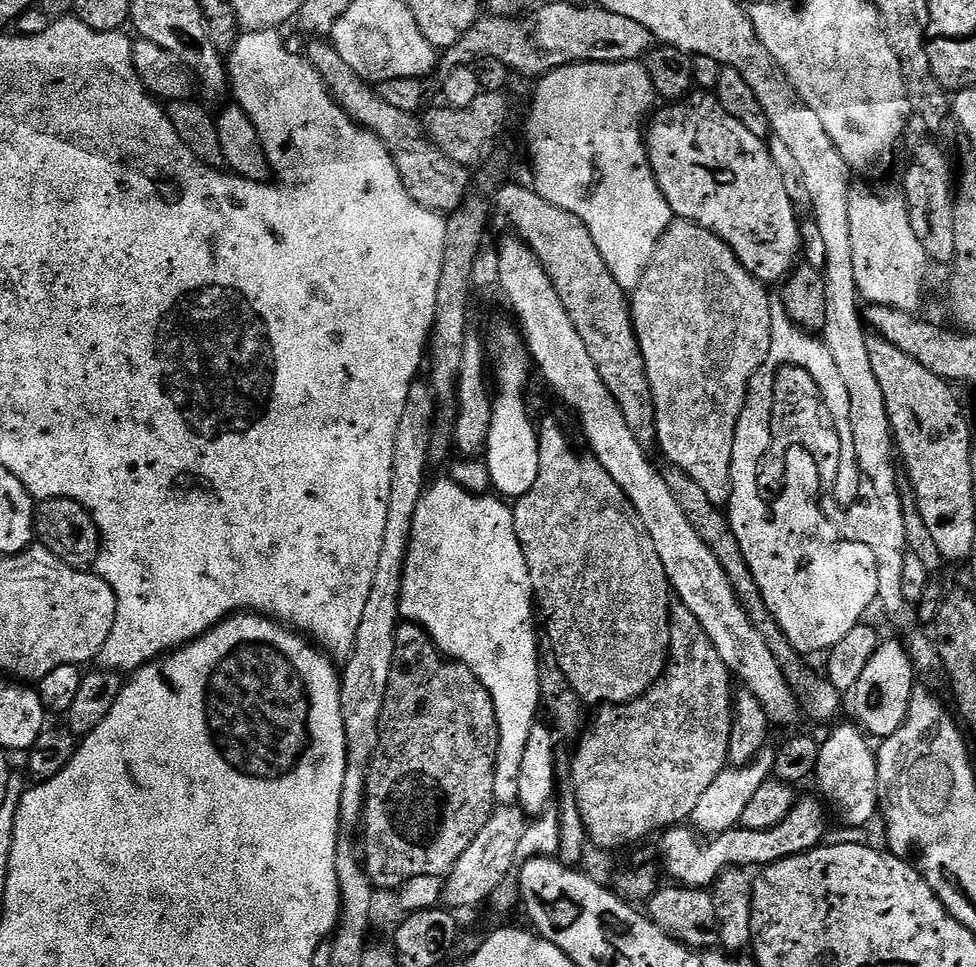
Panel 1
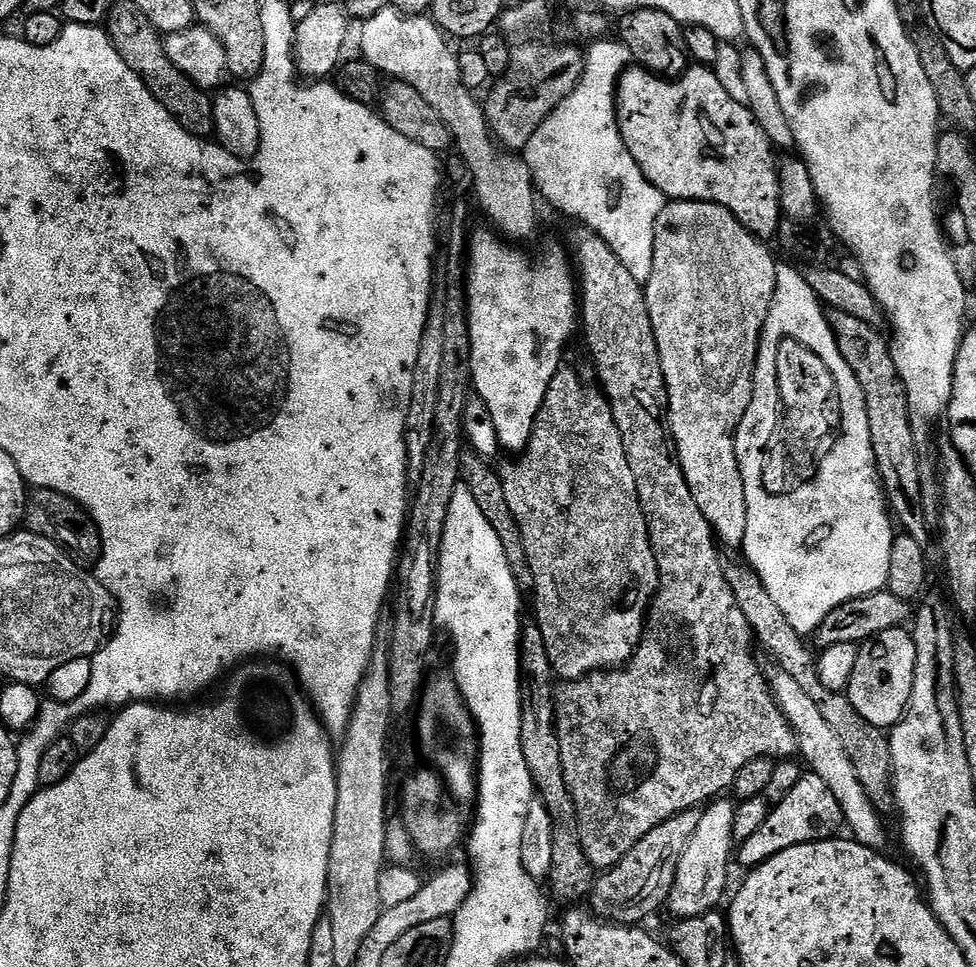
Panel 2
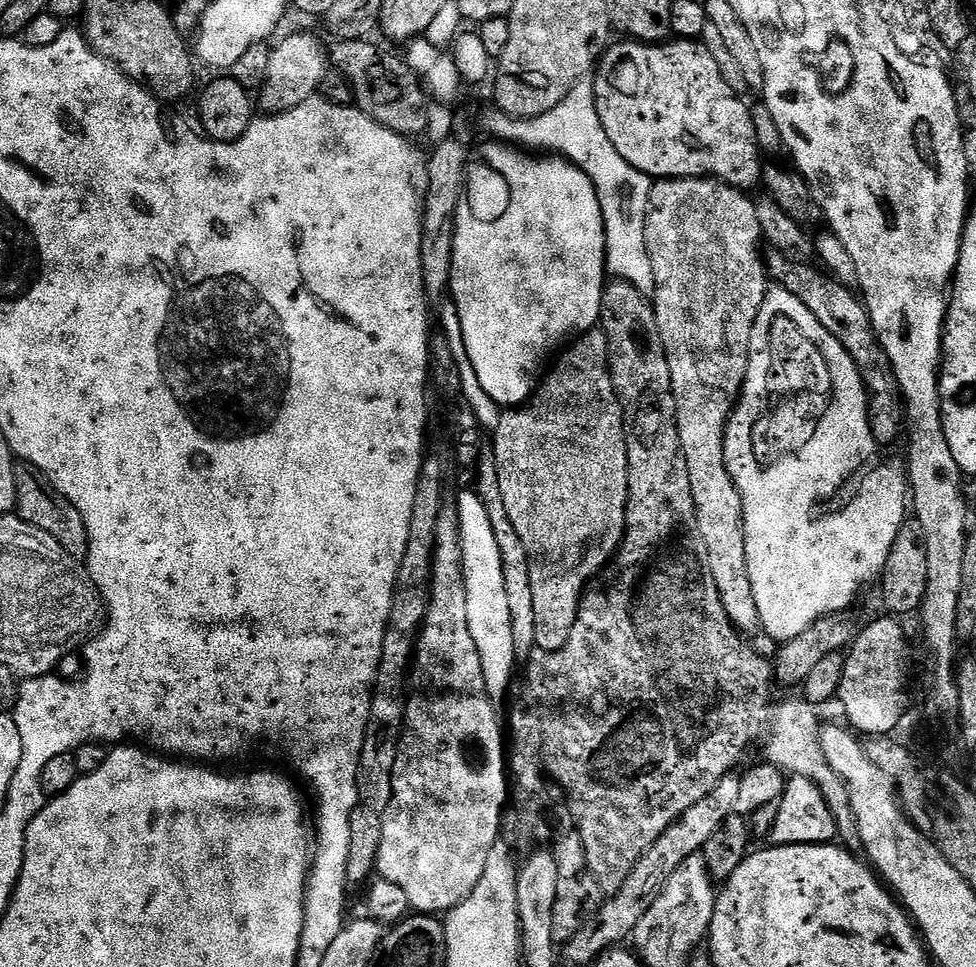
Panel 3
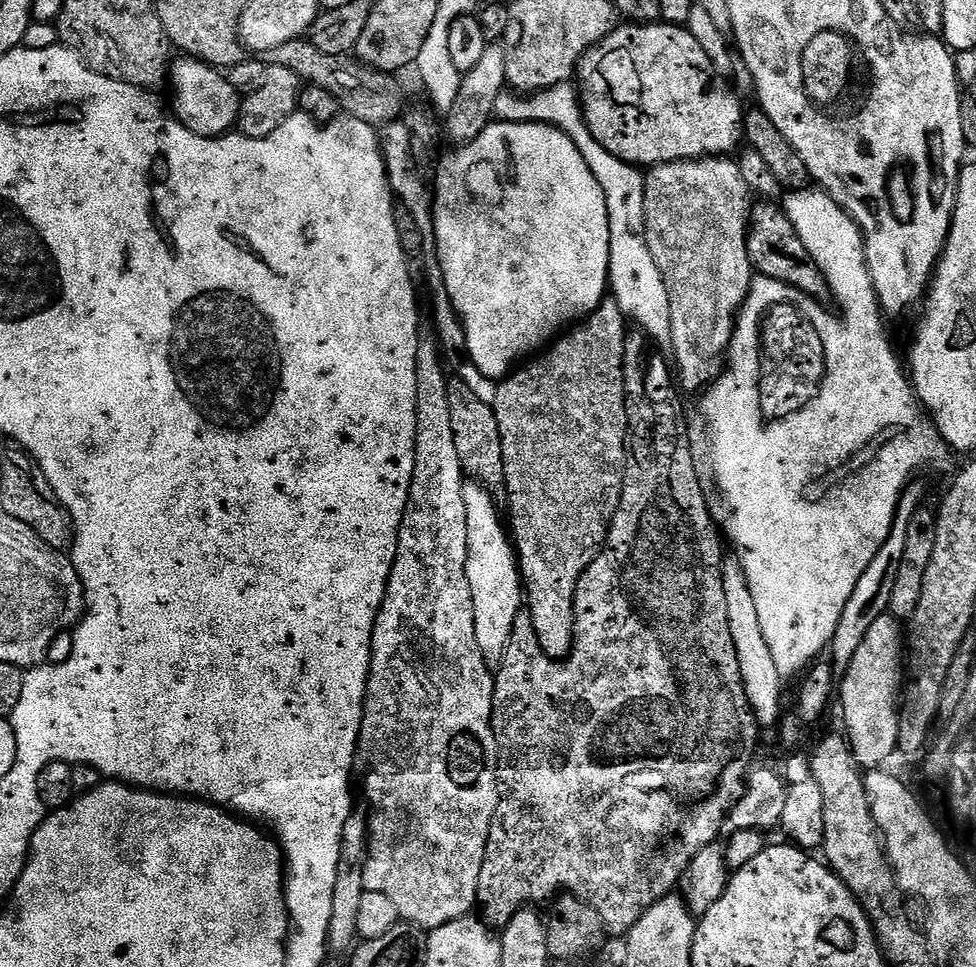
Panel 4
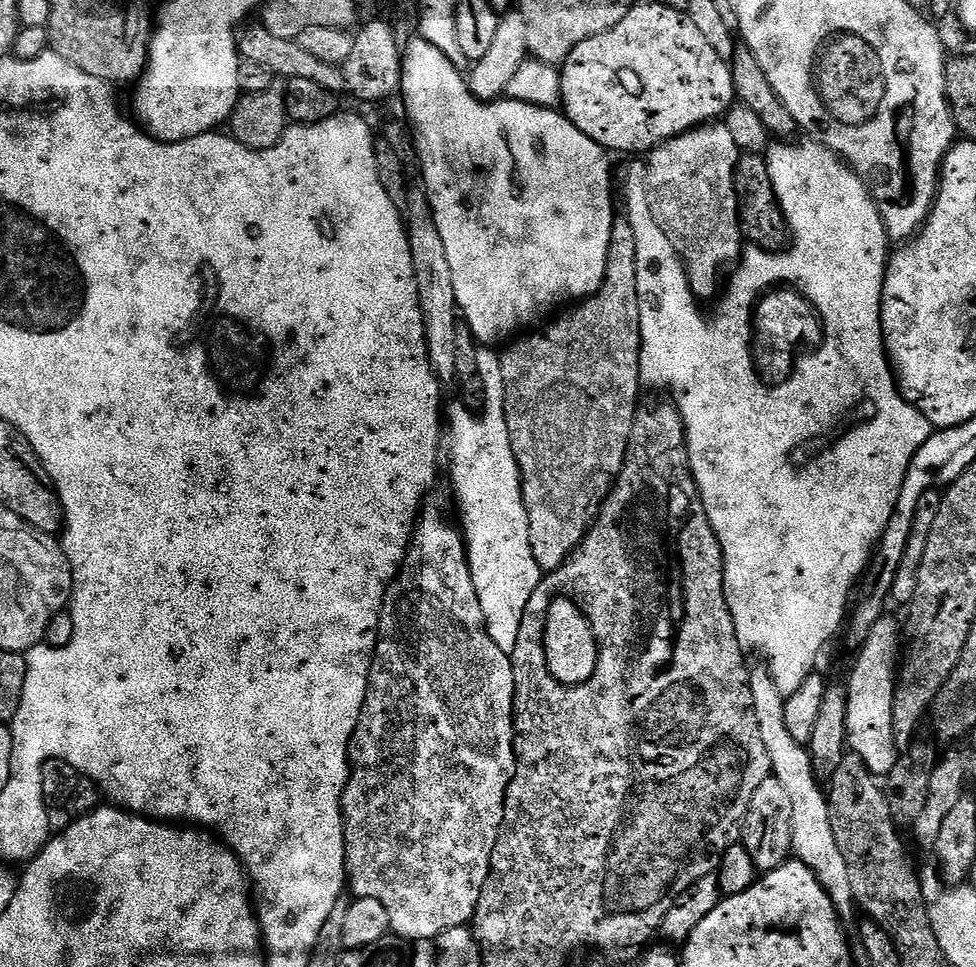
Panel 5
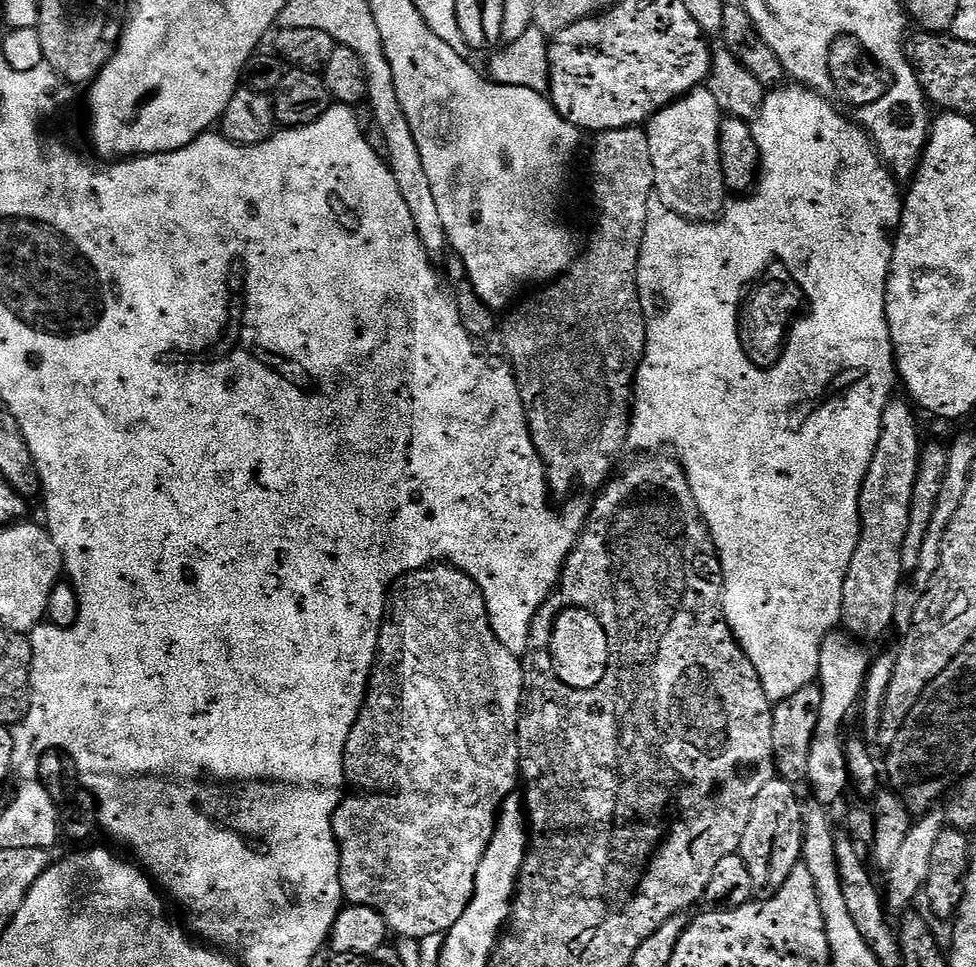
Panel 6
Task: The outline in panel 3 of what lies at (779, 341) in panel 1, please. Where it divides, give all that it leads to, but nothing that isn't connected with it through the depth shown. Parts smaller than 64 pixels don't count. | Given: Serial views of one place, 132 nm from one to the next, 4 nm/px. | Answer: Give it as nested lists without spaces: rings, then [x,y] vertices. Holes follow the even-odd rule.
[[[772,286],[772,287],[769,287],[769,290],[768,290],[768,293],[767,293],[767,294],[766,294],[766,298],[765,298],[765,299],[764,299],[764,301],[763,301],[763,302],[762,302],[762,310],[758,310],[758,318],[757,318],[757,319],[756,319],[756,321],[755,321],[755,322],[754,322],[754,330],[753,330],[753,331],[752,331],[752,333],[751,333],[751,334],[750,334],[750,362],[749,362],[749,363],[748,363],[748,373],[747,373],[747,374],[746,374],[746,382],[745,382],[745,383],[744,383],[744,389],[742,389],[742,391],[741,391],[741,392],[740,392],[740,399],[739,399],[739,400],[737,400],[737,401],[736,401],[736,408],[735,408],[735,409],[734,409],[734,410],[733,410],[733,412],[732,412],[732,416],[731,416],[731,418],[729,418],[729,419],[728,419],[728,429],[727,429],[727,430],[726,430],[726,431],[724,431],[724,453],[725,453],[725,454],[726,454],[726,462],[727,462],[727,463],[728,463],[728,469],[729,469],[729,470],[730,470],[730,474],[731,474],[731,475],[732,475],[732,477],[733,477],[733,478],[734,478],[734,482],[735,482],[735,483],[736,483],[736,488],[737,488],[737,489],[738,489],[738,491],[740,491],[740,497],[741,497],[741,498],[742,498],[742,502],[743,502],[743,503],[744,503],[744,533],[745,533],[745,534],[746,534],[746,562],[747,562],[747,563],[748,563],[748,565],[749,565],[749,566],[750,566],[750,586],[754,586],[754,602],[758,602],[758,614],[759,614],[759,615],[760,615],[760,628],[761,628],[761,629],[762,629],[762,632],[765,632],[765,634],[766,634],[766,635],[768,635],[768,636],[769,636],[769,638],[770,638],[770,639],[772,639],[772,640],[776,640],[776,641],[775,641],[775,642],[783,642],[783,641],[785,641],[785,640],[792,640],[792,639],[794,639],[794,638],[796,638],[796,637],[798,637],[798,634],[802,634],[802,632],[803,632],[803,631],[804,631],[804,630],[807,630],[807,629],[809,629],[809,628],[810,628],[810,626],[813,626],[813,625],[814,625],[814,622],[818,622],[818,620],[819,620],[819,619],[822,619],[822,618],[823,618],[823,617],[824,617],[824,616],[826,616],[826,615],[833,615],[833,614],[835,614],[835,613],[836,613],[836,612],[843,612],[843,611],[845,611],[845,610],[848,610],[848,609],[851,609],[851,608],[852,608],[852,607],[853,607],[853,605],[852,605],[852,599],[854,599],[854,598],[855,598],[855,596],[856,596],[856,595],[858,595],[858,594],[859,594],[859,592],[860,592],[860,588],[864,588],[864,587],[866,587],[866,586],[867,586],[867,584],[868,584],[868,583],[870,583],[870,582],[871,582],[871,580],[872,580],[872,583],[873,583],[873,581],[875,581],[875,580],[876,580],[876,579],[877,579],[877,577],[879,577],[879,575],[880,575],[880,573],[881,573],[881,572],[883,572],[883,570],[884,570],[884,567],[885,567],[885,566],[886,566],[886,558],[890,558],[890,546],[894,546],[894,538],[898,538],[898,530],[899,530],[899,529],[900,529],[900,528],[901,528],[901,527],[902,527],[902,526],[903,526],[903,525],[904,525],[904,522],[905,522],[905,519],[906,519],[906,517],[907,517],[907,516],[908,516],[908,515],[909,515],[909,512],[910,512],[910,489],[909,489],[909,486],[908,486],[908,477],[907,477],[907,475],[906,475],[906,468],[905,468],[905,465],[904,465],[904,464],[903,464],[903,463],[901,463],[901,461],[900,461],[900,464],[899,464],[899,462],[898,462],[898,461],[896,461],[896,460],[891,460],[891,458],[890,458],[890,457],[888,457],[888,456],[884,456],[884,452],[885,452],[885,449],[884,449],[884,448],[883,448],[883,447],[882,447],[882,445],[881,445],[881,444],[879,444],[879,443],[878,443],[878,441],[877,441],[877,440],[876,440],[876,438],[875,438],[875,436],[874,436],[874,434],[873,434],[873,433],[872,433],[872,426],[871,426],[871,422],[870,422],[870,421],[869,421],[869,420],[868,420],[868,392],[867,392],[867,390],[866,390],[866,389],[864,389],[864,379],[863,379],[863,377],[861,377],[861,376],[860,376],[860,371],[859,371],[859,369],[857,369],[857,368],[856,368],[856,363],[855,363],[855,362],[854,362],[854,358],[850,358],[850,354],[849,354],[849,353],[848,353],[848,351],[847,351],[847,350],[846,350],[846,346],[842,346],[842,342],[838,342],[838,338],[834,338],[834,334],[830,334],[830,330],[826,330],[826,326],[822,326],[822,322],[818,322],[818,318],[814,318],[814,314],[810,314],[810,310],[809,310],[809,309],[808,309],[808,308],[807,308],[807,307],[806,307],[806,305],[804,305],[804,303],[803,303],[803,302],[801,302],[801,300],[800,300],[800,299],[798,299],[798,298],[794,298],[794,294],[790,294],[790,290],[786,290],[786,289],[785,289],[785,288],[781,288],[781,287],[779,287],[779,286]],[[779,316],[781,316],[781,317],[782,317],[782,318],[790,318],[790,322],[794,322],[794,326],[798,326],[798,327],[799,327],[799,328],[800,328],[800,329],[802,329],[802,331],[803,331],[803,332],[806,332],[806,333],[808,333],[808,335],[809,335],[809,336],[811,336],[811,337],[813,337],[813,340],[814,340],[814,342],[815,342],[815,346],[816,346],[816,347],[817,347],[817,349],[818,349],[818,351],[820,351],[820,353],[821,353],[821,355],[822,355],[822,356],[823,356],[823,357],[824,357],[824,358],[826,358],[826,363],[825,363],[825,371],[824,371],[824,372],[823,372],[823,373],[822,373],[822,380],[824,380],[824,384],[803,384],[803,382],[805,382],[805,381],[804,381],[804,380],[803,380],[803,379],[801,379],[801,377],[800,377],[800,376],[799,376],[799,375],[796,375],[796,374],[794,374],[794,373],[783,373],[783,376],[782,376],[782,365],[781,365],[781,363],[780,363],[780,359],[779,359],[779,358],[778,358],[778,346],[777,346],[777,344],[776,344],[776,343],[775,343],[775,339],[774,339],[774,338],[770,338],[770,330],[771,330],[771,329],[772,329],[772,327],[773,327],[773,326],[774,326],[774,322],[775,322],[775,321],[776,321],[776,319],[777,319],[777,318],[778,318],[778,317],[779,317]],[[780,378],[781,378],[781,379],[782,379],[782,380],[784,380],[784,381],[782,381],[782,382],[781,382],[781,384],[780,384]],[[784,448],[786,448],[786,452],[782,452],[782,450],[784,450]],[[776,452],[782,452],[782,454],[778,454],[778,456],[776,456],[776,460],[774,460],[774,454],[776,454]],[[772,460],[774,460],[774,464],[772,464],[772,466],[770,466],[770,468],[768,468],[768,470],[766,470],[766,466],[768,466],[768,464],[770,464],[770,462],[772,462]]]

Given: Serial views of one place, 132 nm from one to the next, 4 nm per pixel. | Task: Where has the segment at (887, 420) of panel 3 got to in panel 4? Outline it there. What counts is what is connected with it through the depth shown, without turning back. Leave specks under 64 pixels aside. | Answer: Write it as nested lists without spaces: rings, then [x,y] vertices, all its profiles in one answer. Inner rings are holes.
[[[761,199],[753,203],[748,218],[748,253],[752,255],[755,271],[761,276],[769,276],[790,284],[808,296],[829,295],[828,282],[824,279],[815,260],[811,259],[787,211],[771,199]]]

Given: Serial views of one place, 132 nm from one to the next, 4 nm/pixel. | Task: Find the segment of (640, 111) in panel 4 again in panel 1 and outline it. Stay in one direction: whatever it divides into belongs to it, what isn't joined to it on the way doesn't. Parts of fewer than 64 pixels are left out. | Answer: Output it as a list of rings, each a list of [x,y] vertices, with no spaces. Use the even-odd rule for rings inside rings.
[[[716,94],[696,95],[669,103],[664,106],[668,108],[651,117],[646,128],[646,143],[654,178],[672,208],[673,217],[692,220],[715,233],[732,247],[756,280],[765,286],[779,285],[796,267],[801,255],[801,221],[796,218],[797,205],[792,203],[790,194],[786,194],[782,174],[778,166],[774,166],[765,137],[754,134],[739,115],[720,103]]]

